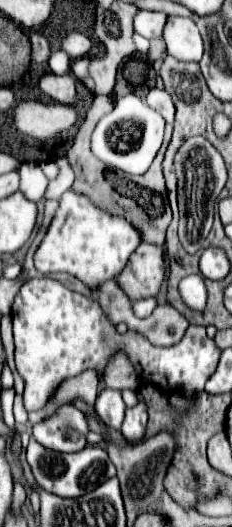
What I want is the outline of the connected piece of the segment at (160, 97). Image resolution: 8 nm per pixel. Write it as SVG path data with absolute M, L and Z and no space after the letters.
M153 89L153 91L147 93L145 101L147 101L149 107L153 107L153 109L159 111L161 115L165 115L165 137L163 137L163 143L167 143L167 141L171 139L171 131L173 131L173 115L175 115L171 97L165 93L165 89Z

